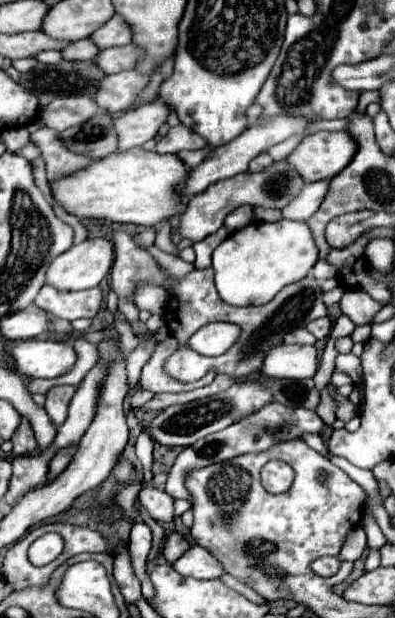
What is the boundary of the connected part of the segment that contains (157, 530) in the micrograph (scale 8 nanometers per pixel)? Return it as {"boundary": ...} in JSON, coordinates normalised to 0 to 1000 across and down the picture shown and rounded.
{"boundary":[[[349,804],[342,807],[342,817],[352,824],[354,838],[359,840],[362,845],[367,845],[377,851],[387,866],[385,885],[382,890],[377,892],[370,909],[375,911],[375,908],[385,908],[385,905],[390,905],[390,901],[395,901],[395,898],[400,896],[403,887],[410,885],[410,880],[420,869],[420,862],[413,853],[400,845],[387,841],[370,828],[370,825],[357,819]]]}

